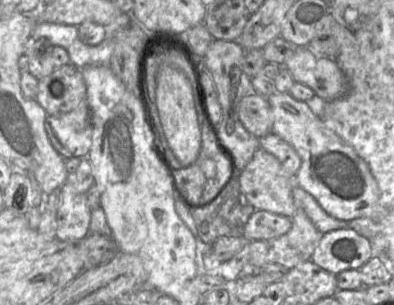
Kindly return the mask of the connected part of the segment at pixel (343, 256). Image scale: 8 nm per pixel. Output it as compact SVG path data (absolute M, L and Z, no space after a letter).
M339 228L322 235L311 261L330 273L360 269L373 257L371 241L351 228Z

